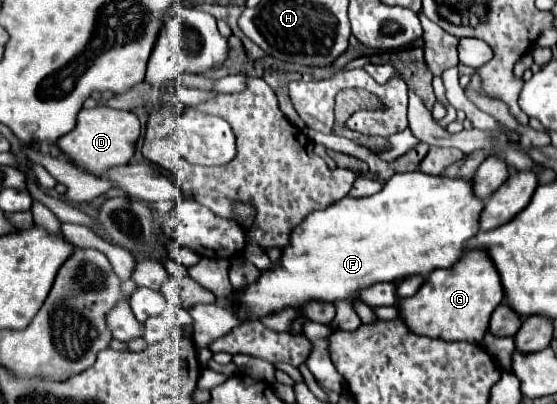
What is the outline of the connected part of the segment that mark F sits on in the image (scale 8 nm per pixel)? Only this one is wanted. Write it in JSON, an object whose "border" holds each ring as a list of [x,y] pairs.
{"border":[[[420,171],[398,173],[390,177],[384,189],[376,195],[362,199],[344,197],[324,211],[310,213],[306,221],[292,231],[290,245],[282,249],[280,265],[274,265],[274,271],[262,273],[258,283],[234,297],[238,301],[236,313],[240,317],[260,319],[284,307],[302,309],[306,301],[334,303],[336,299],[352,297],[356,291],[380,281],[394,281],[410,275],[426,277],[434,269],[448,269],[464,257],[466,243],[480,231],[478,221],[484,205],[486,201],[474,195],[472,179],[450,179]]]}

